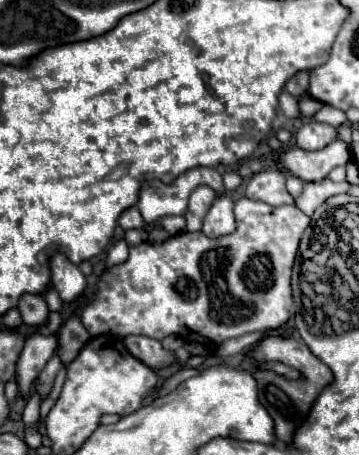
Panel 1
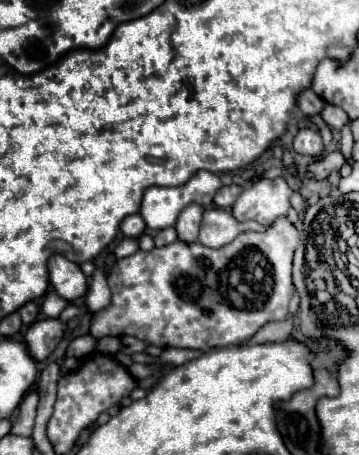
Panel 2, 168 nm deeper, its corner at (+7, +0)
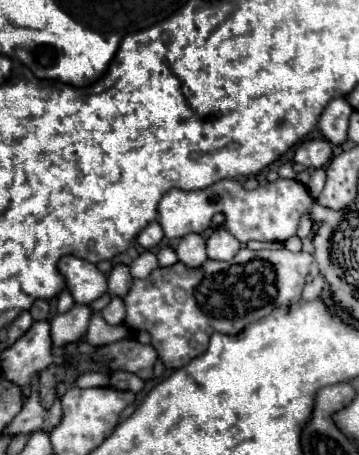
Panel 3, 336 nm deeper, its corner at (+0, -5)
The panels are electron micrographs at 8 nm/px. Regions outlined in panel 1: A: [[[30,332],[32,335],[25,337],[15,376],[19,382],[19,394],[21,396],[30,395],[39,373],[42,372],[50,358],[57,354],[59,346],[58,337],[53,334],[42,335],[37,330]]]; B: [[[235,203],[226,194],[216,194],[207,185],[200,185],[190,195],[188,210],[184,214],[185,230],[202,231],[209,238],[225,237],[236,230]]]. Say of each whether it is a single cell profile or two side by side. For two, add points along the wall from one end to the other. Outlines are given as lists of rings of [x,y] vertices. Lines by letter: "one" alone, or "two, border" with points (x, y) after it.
A: one
B: two, border (217, 194), (205, 213), (202, 230)

